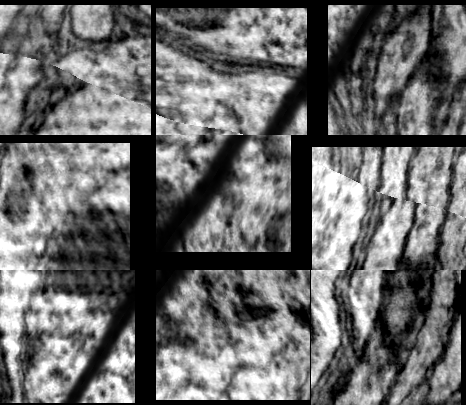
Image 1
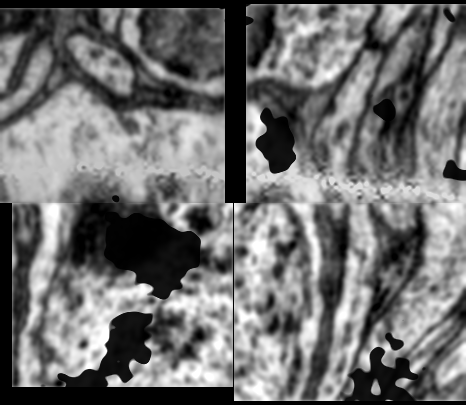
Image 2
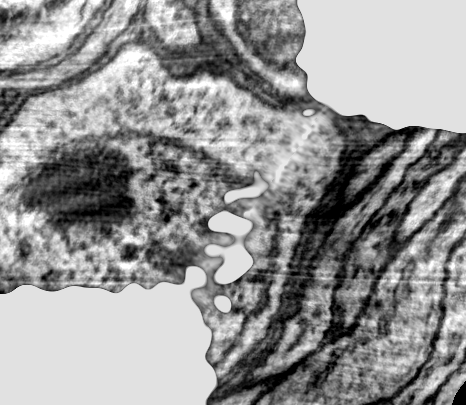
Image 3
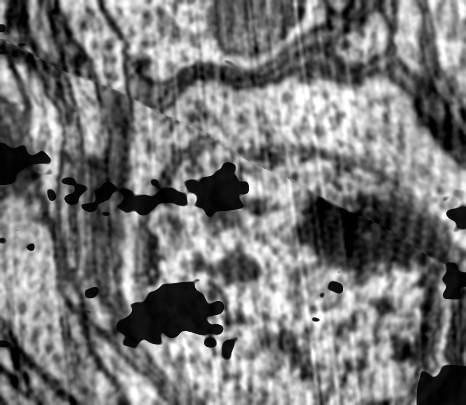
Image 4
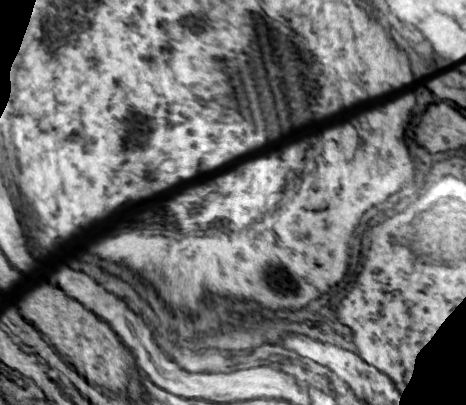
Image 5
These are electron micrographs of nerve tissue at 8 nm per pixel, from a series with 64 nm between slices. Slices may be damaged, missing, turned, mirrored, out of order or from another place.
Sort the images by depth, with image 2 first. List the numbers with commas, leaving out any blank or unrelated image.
2, 3, 4, 5, 1

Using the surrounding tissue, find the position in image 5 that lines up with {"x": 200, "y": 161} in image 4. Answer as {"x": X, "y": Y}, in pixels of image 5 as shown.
{"x": 252, "y": 202}

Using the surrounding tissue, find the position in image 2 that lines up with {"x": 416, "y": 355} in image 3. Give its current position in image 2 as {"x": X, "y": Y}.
{"x": 460, "y": 280}

